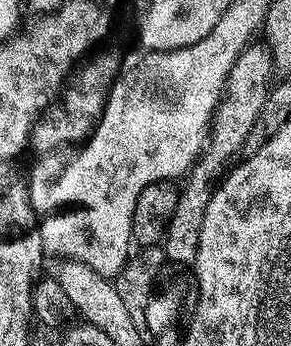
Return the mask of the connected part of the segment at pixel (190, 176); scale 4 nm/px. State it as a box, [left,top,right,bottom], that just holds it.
[161,42,273,265]

